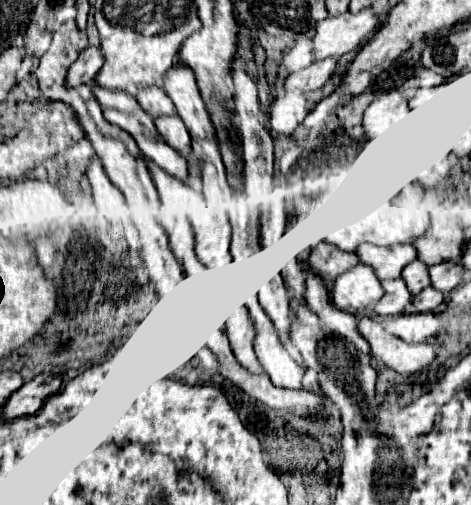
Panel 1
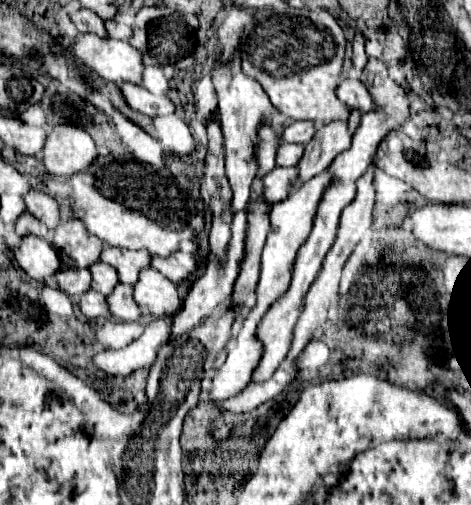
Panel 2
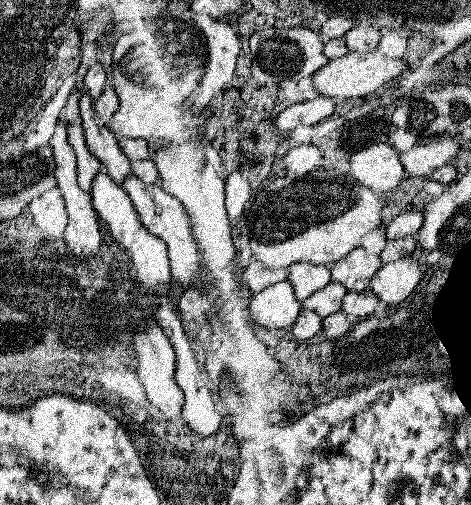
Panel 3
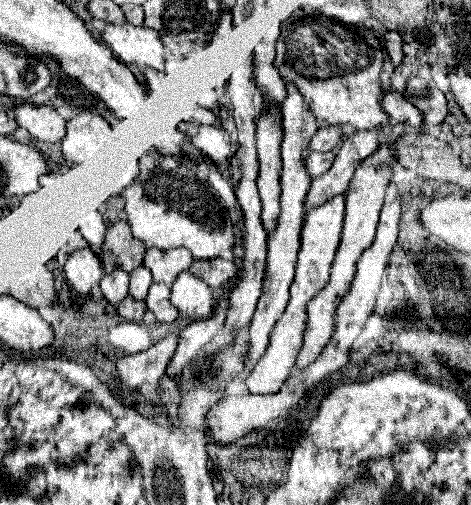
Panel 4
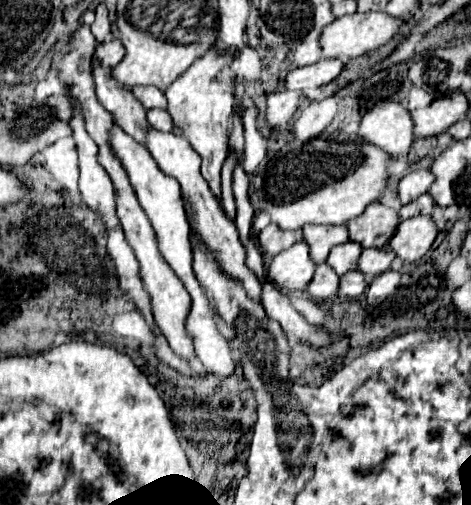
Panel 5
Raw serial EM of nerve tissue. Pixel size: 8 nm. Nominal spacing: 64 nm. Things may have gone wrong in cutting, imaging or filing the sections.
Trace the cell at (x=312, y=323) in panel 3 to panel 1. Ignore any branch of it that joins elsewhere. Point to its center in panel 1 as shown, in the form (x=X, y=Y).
(x=397, y=297)

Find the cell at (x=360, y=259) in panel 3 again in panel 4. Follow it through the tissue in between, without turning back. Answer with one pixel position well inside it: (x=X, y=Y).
(x=120, y=252)

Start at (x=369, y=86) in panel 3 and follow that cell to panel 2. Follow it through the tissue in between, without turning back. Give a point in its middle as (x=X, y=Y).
(x=115, y=61)

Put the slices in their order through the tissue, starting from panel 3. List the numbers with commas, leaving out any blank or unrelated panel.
3, 5, 2, 1, 4

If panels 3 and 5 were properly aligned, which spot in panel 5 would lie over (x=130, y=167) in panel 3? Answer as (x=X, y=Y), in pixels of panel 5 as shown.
(x=141, y=113)

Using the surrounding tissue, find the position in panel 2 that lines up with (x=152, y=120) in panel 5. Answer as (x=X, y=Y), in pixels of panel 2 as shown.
(x=300, y=152)

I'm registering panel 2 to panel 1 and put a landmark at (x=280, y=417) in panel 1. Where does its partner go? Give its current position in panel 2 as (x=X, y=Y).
(x=238, y=426)

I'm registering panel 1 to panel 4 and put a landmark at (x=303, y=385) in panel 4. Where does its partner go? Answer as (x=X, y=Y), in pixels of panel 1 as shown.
(x=249, y=381)

